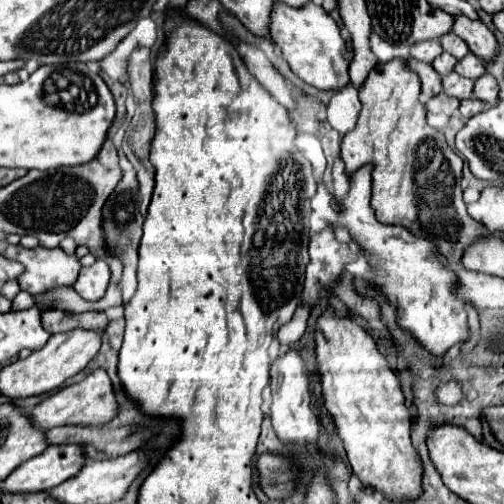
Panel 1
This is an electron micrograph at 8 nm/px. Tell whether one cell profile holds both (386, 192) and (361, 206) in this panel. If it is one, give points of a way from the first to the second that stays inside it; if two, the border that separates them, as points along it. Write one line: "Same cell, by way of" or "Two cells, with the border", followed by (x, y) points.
Two cells, with the border (350, 178), (361, 167), (370, 165), (372, 167), (372, 206), (375, 210), (376, 218), (381, 223), (387, 225), (403, 226), (418, 237)

